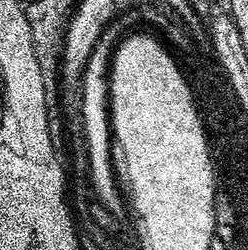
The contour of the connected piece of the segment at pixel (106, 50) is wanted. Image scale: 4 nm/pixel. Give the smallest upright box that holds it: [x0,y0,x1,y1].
[82,18,126,213]

